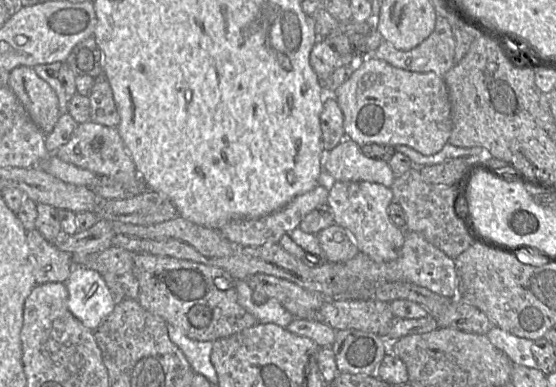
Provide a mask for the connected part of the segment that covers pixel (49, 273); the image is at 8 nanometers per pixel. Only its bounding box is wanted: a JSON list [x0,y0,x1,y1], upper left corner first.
[26,230,74,284]

